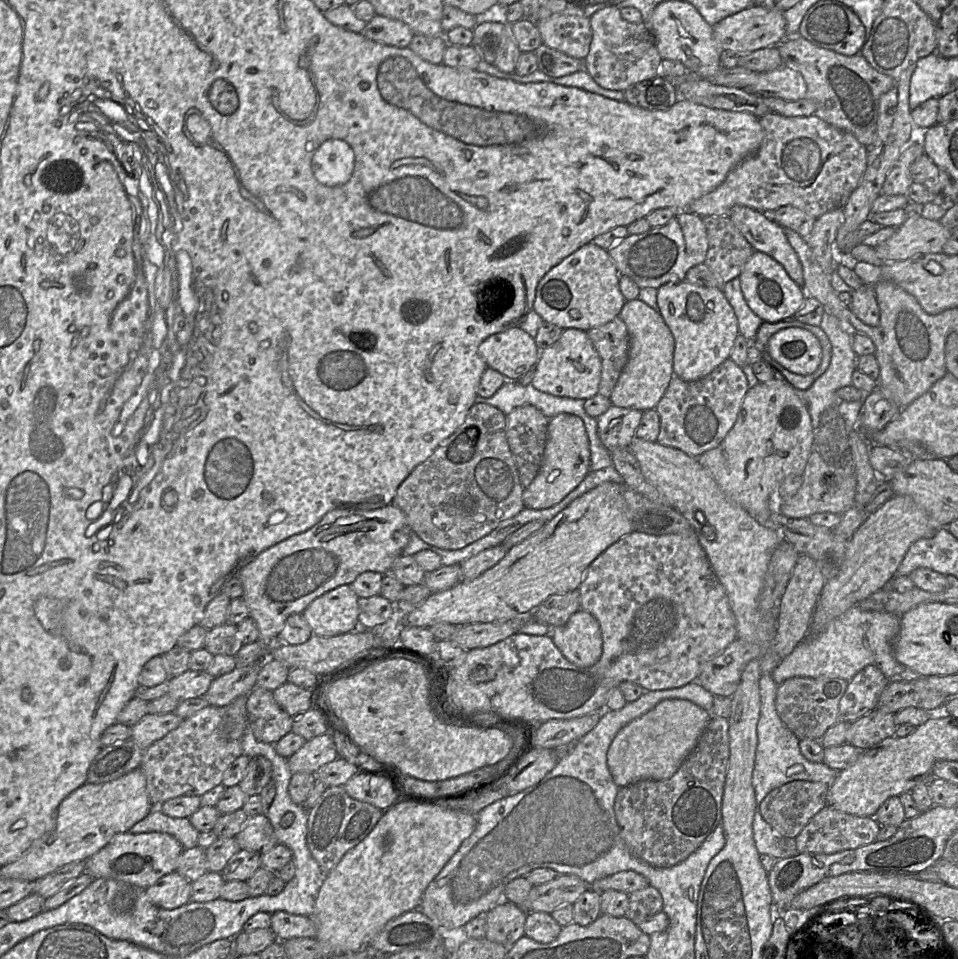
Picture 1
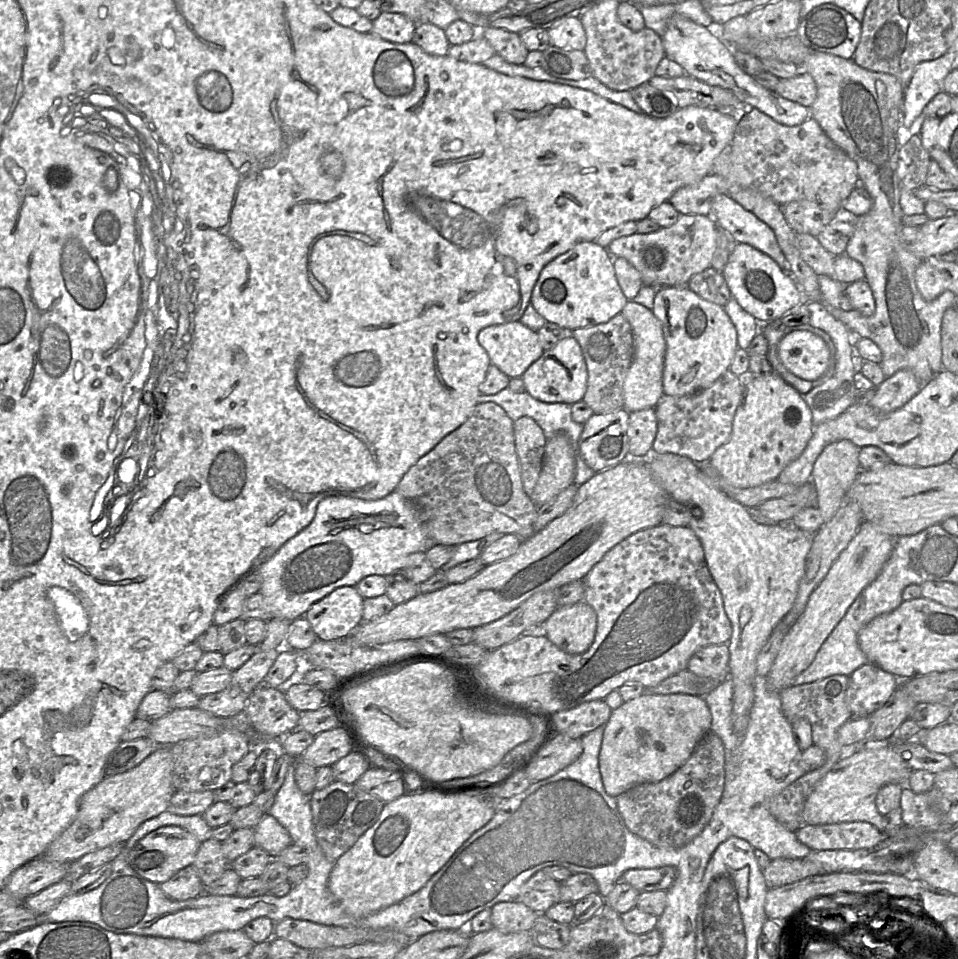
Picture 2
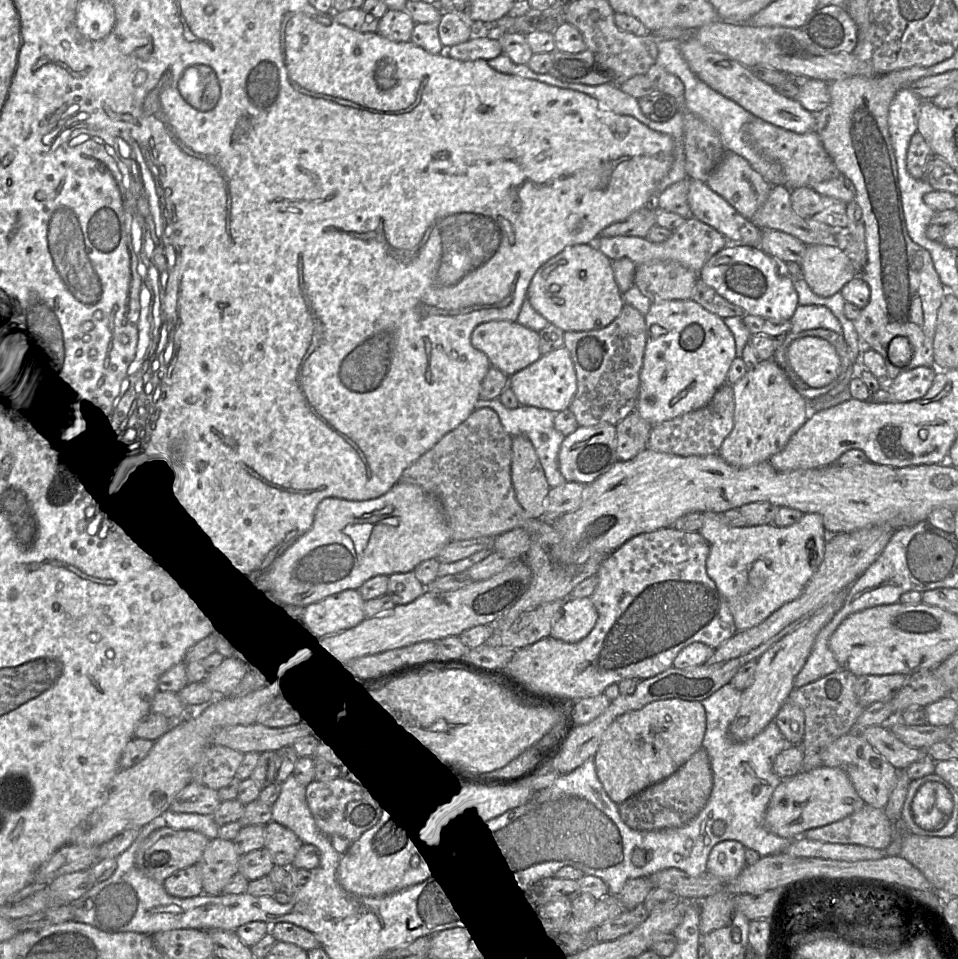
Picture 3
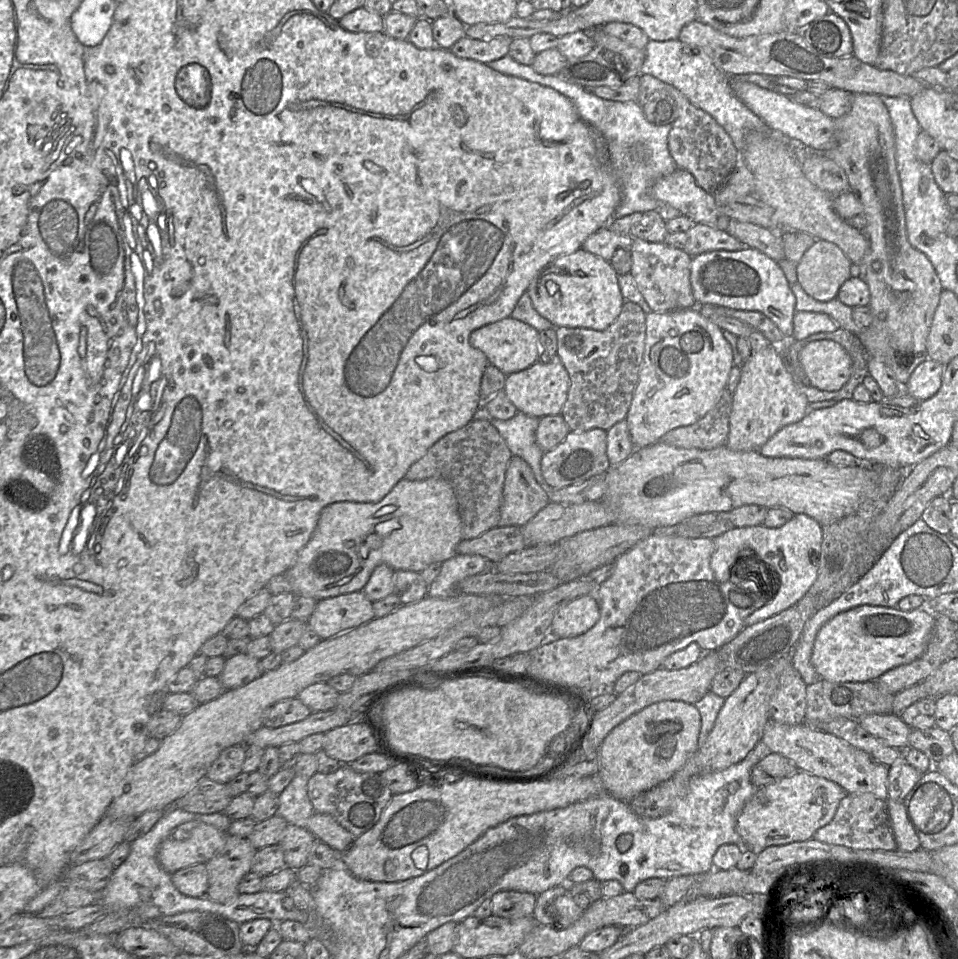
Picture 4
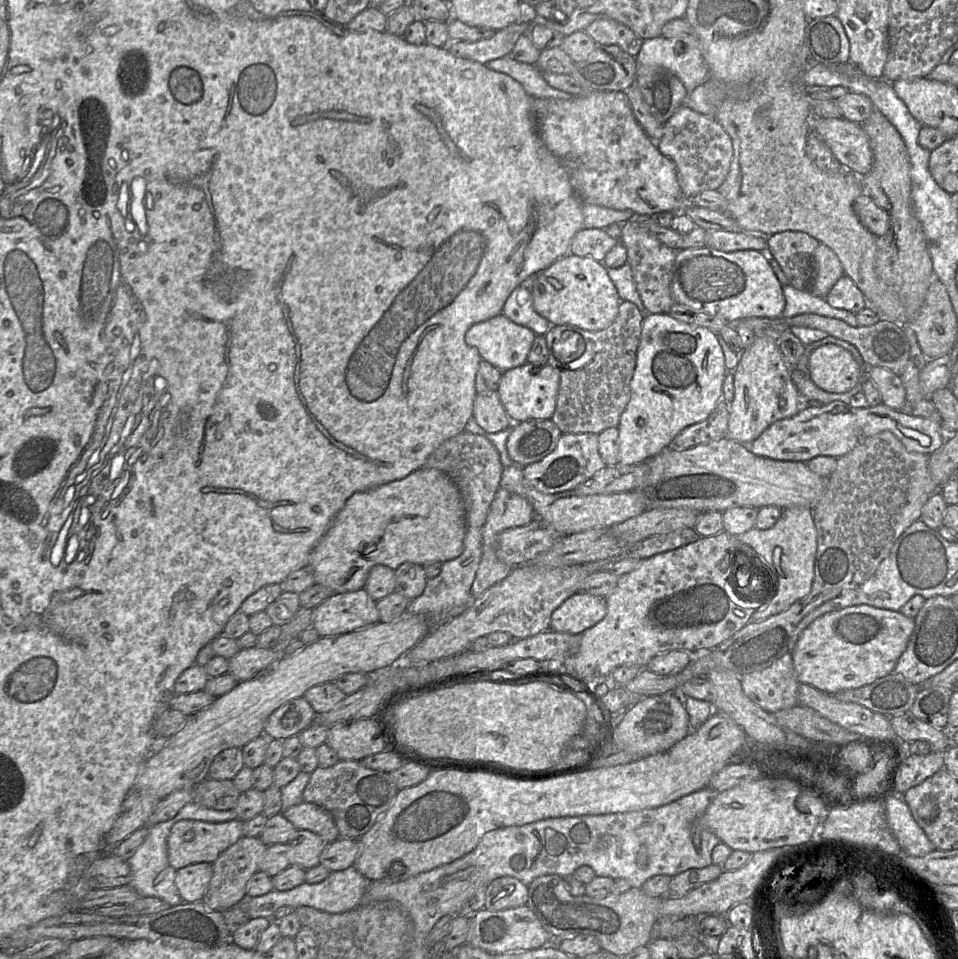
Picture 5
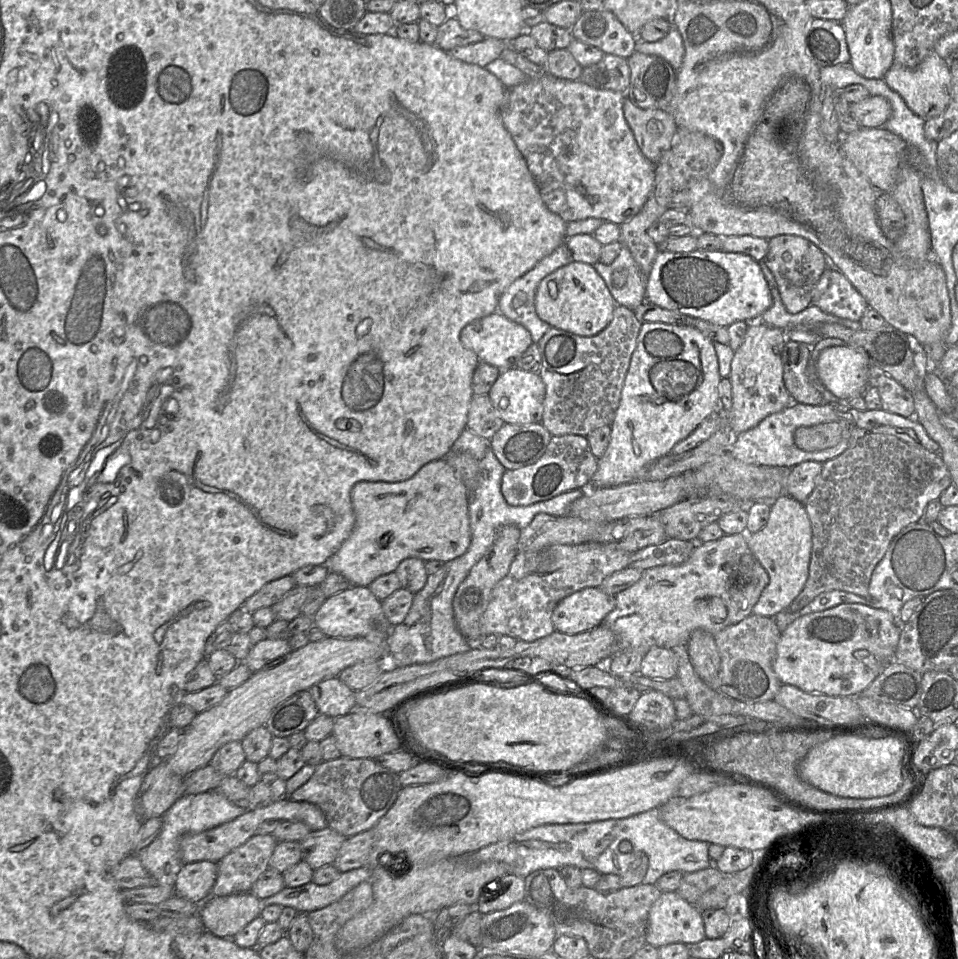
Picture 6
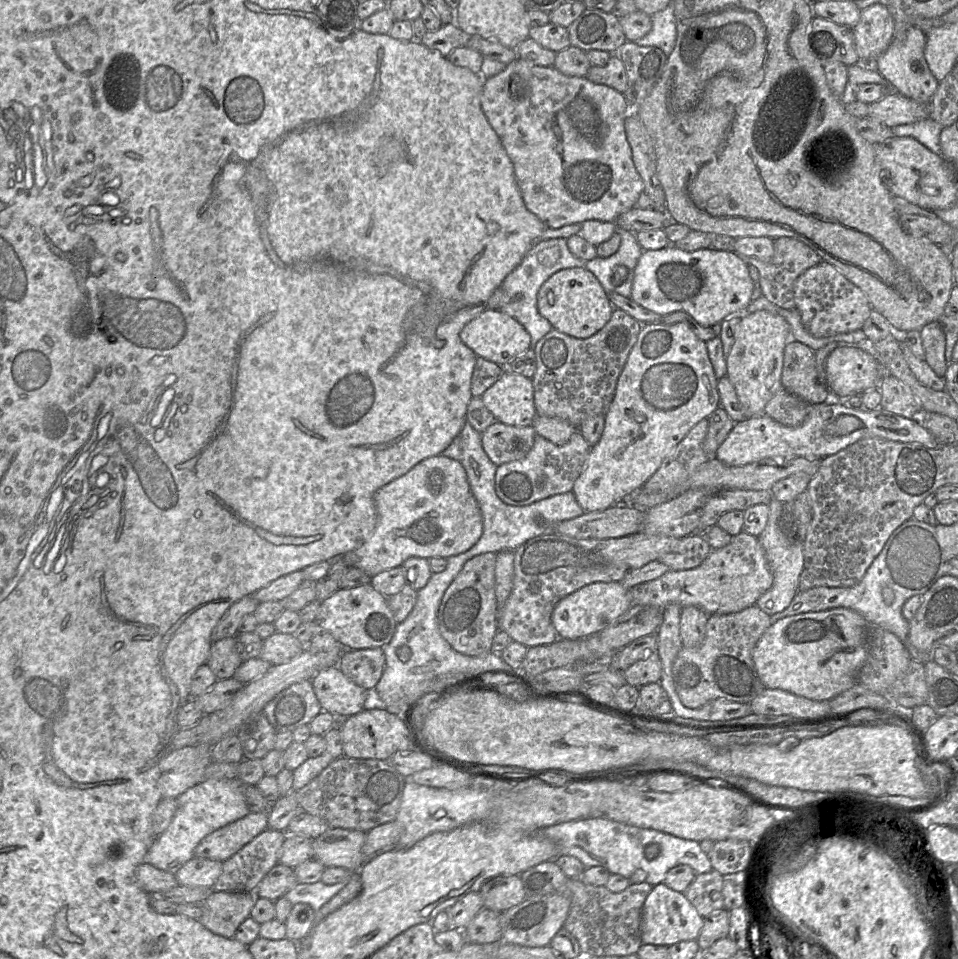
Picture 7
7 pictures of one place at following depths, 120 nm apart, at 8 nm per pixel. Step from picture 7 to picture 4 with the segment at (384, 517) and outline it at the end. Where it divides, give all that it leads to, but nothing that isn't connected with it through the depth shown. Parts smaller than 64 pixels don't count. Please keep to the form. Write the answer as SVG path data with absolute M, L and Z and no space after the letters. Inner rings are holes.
M403 478L379 501L338 501L325 506L310 540L299 551L295 565L284 574L287 575L295 596L320 601L362 591L373 570L380 564L386 564L394 571L420 573L430 564L442 563L458 554L457 546L462 539L462 522L453 486L441 478Z

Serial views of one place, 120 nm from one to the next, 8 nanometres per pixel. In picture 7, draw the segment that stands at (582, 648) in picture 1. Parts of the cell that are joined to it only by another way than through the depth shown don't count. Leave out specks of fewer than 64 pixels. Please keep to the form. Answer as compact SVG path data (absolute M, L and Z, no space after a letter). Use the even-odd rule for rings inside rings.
M595 582L567 595L555 606L551 620L562 639L583 639L605 629L631 607L630 589L620 582Z

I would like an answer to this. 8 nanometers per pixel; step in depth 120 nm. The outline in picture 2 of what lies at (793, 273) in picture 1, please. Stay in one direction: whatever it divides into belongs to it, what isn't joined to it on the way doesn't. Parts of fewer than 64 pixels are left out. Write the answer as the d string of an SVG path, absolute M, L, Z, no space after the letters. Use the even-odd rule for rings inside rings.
M725 194L714 197L710 217L737 243L747 244L761 251L772 258L782 270L789 272L789 264L773 230L733 199Z

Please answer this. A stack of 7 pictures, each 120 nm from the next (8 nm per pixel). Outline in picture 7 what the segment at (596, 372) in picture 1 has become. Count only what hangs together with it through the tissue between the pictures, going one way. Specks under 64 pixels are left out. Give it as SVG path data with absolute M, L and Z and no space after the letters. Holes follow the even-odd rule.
M504 371L481 396L486 408L503 424L531 426L537 416L532 379Z

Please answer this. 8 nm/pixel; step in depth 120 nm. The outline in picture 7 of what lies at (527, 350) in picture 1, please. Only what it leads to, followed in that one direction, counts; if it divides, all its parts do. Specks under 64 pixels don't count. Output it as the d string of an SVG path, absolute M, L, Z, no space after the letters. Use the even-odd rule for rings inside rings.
M484 310L464 326L460 332L460 338L478 357L502 366L504 371L506 371L505 365L525 353L531 346L531 336L524 326L501 310Z

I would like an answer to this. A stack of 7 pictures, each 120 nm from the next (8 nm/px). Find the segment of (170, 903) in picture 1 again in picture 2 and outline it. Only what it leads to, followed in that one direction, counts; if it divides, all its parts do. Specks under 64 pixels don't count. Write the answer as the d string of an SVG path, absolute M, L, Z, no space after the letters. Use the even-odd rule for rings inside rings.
M193 865L179 870L159 886L164 894L177 901L195 898L205 892L205 887Z

